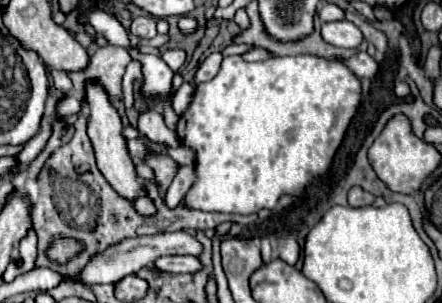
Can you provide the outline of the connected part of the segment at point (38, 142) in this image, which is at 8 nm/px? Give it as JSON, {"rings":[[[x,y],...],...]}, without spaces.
{"rings":[[[54,113],[54,117],[44,117],[44,121],[42,121],[42,131],[40,131],[36,137],[32,137],[28,143],[24,143],[24,149],[16,155],[18,169],[20,169],[20,167],[26,167],[26,165],[42,151],[42,147],[46,145],[48,137],[50,137],[50,127],[52,127],[52,123],[54,123],[56,119],[58,119],[56,113]]]}

